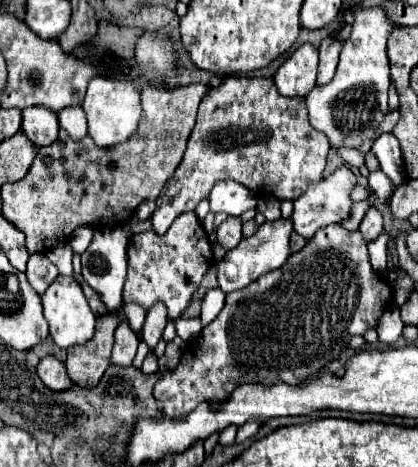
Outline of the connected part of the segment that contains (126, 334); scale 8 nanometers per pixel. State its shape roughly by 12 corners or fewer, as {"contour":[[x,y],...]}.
{"contour":[[126,326],[116,328],[110,362],[132,366],[140,338]]}

